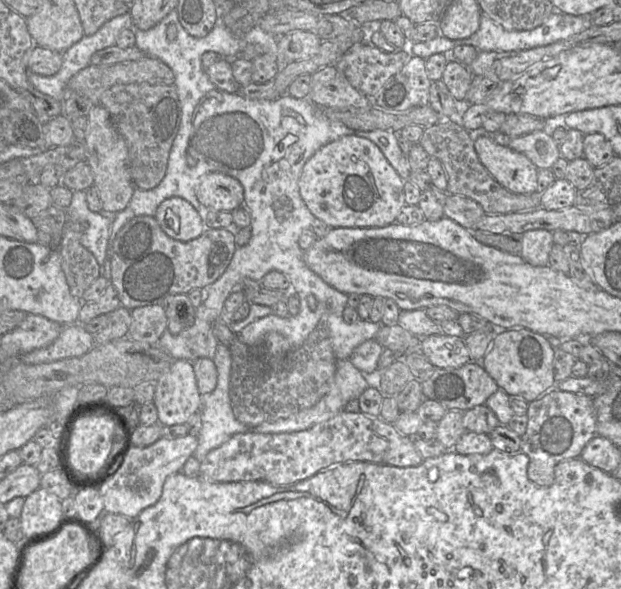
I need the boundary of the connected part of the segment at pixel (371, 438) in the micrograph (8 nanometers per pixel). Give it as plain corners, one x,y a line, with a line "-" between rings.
343,410
306,430
237,433
212,449
200,462
200,476
214,482
264,481
274,485
292,485
334,463
353,461
414,467
421,464
423,458
413,444
413,437
402,435
379,416

